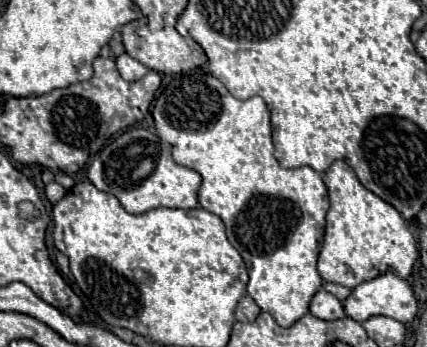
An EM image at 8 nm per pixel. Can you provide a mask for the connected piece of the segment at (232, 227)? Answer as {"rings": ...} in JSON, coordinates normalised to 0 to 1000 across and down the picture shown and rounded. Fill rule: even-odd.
{"rings":[[[436,210],[407,222],[370,274],[361,314],[361,366],[379,406],[403,418],[403,452],[417,476],[445,481],[473,510],[464,545],[464,585],[482,608],[511,620],[529,643],[534,695],[553,712],[581,769],[581,850],[604,885],[632,902],[651,937],[679,942],[712,902],[726,867],[754,827],[740,781],[740,746],[759,695],[759,654],[773,597],[768,550],[754,504],[726,481],[665,487],[642,452],[632,389],[632,320],[614,280],[576,291],[553,285],[534,256],[487,210]],[[590,573],[674,573],[674,579],[590,579]]]}

